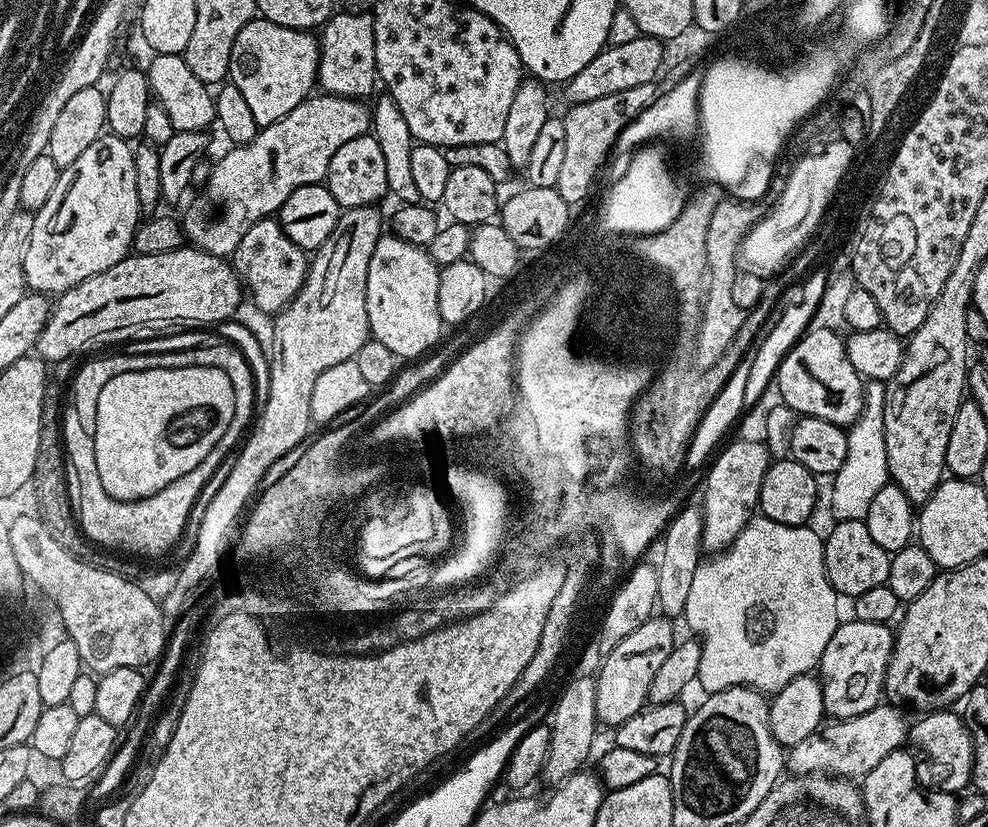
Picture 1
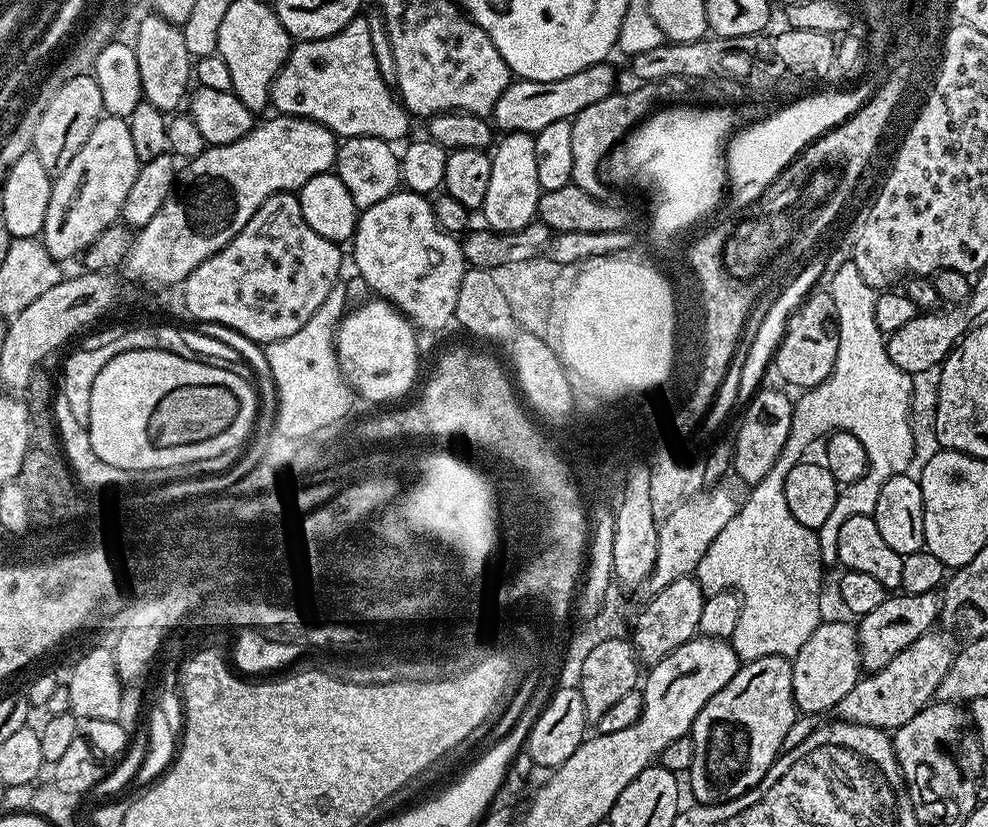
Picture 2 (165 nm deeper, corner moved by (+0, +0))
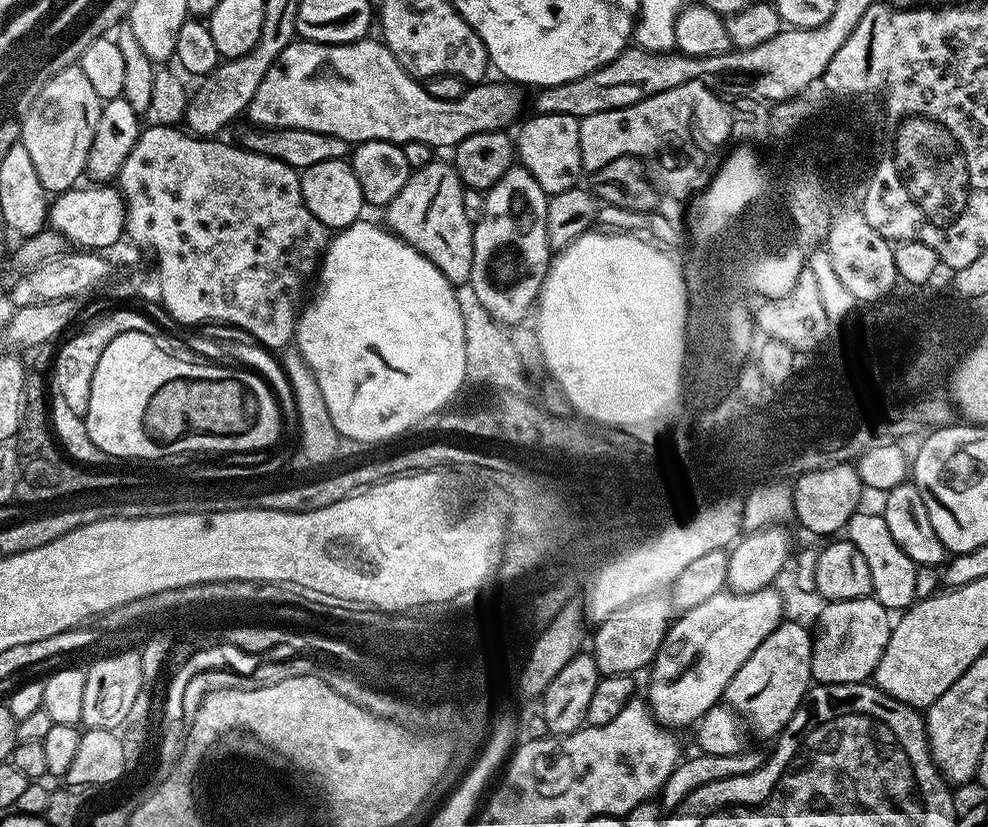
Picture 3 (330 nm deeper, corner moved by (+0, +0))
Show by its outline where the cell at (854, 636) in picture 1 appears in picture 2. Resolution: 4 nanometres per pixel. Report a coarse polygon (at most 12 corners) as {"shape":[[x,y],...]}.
{"shape":[[939,591],[889,595],[859,617],[863,671],[882,670],[929,632]]}

